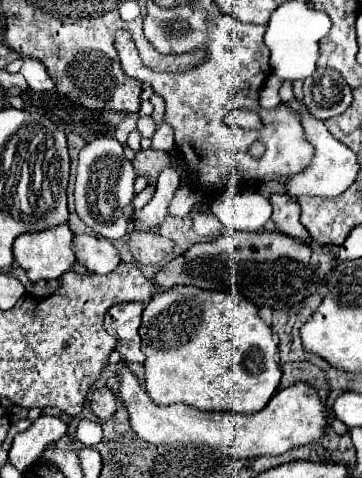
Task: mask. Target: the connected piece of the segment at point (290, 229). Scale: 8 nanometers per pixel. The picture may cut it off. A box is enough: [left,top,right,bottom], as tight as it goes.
[270,193,312,243]

